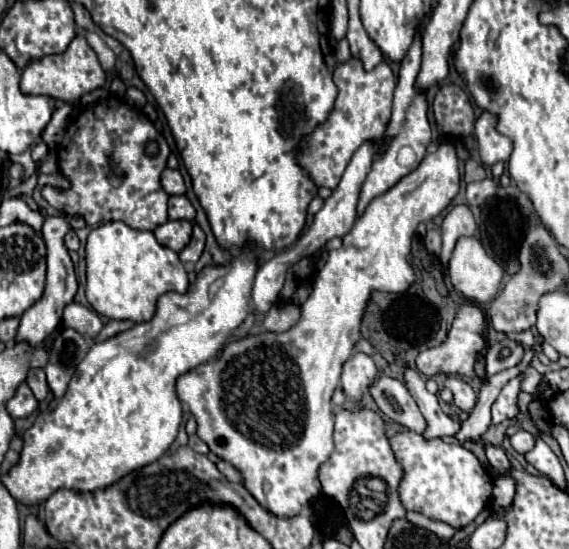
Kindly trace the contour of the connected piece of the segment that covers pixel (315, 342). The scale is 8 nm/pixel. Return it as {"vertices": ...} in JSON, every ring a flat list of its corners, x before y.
{"vertices":[[441,143,439,149,435,153,425,155,425,159,421,161,421,165,411,171,407,177,403,177,393,189,389,189,385,195,377,197,375,201,371,201,371,205,365,209,363,217,357,219,357,223,353,225,353,229,343,237,343,245,337,251,329,253,329,259,325,263,325,267,317,273,315,285,311,295,307,297,307,301,301,305,301,319,297,321,297,325,293,325,289,331,285,333,259,333,259,335,251,335,239,341,229,343,223,353,217,359,211,359,195,369,191,369,189,373,181,375,177,381,177,395,179,399,189,405,191,413,195,415,197,421,197,435,207,443,209,451,215,453,217,457,229,461,241,475,243,475,243,485,247,487,247,491,259,501,259,505,263,509,267,509,269,513,277,515,277,517,295,517,301,513,301,509,305,505,309,505,309,501,313,497,317,497,321,493,321,483,319,483,319,467,329,459,329,455,333,453,333,405,331,405,331,395,335,391,335,387,339,385,339,377,341,377,341,367,343,363,349,359,349,355,353,353,353,347,359,339,359,327,361,327,361,317,363,317,363,309,367,307,369,295,373,289,381,289,381,291,393,291,393,293,401,293,403,289,409,289,415,281,415,273,411,269,411,265,407,263,407,255,411,249,411,237,417,229,417,225,421,221,429,221,433,217,437,217,451,201,453,197,459,193,459,157,457,151,453,147,453,143]]}

